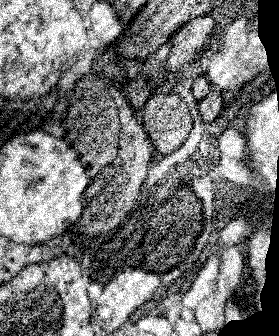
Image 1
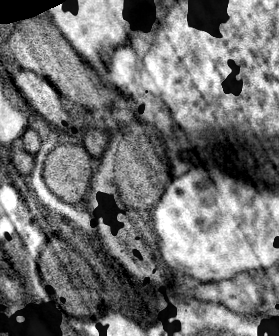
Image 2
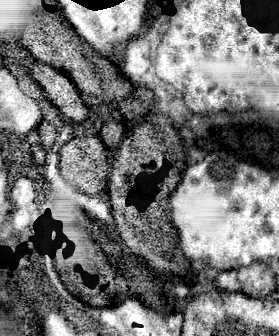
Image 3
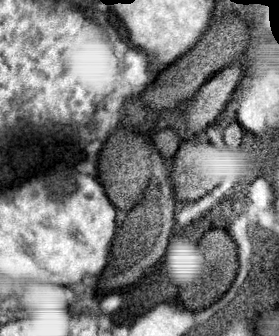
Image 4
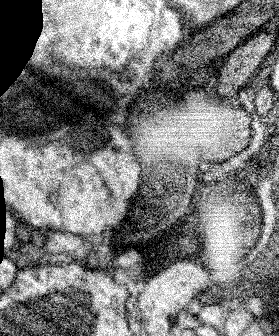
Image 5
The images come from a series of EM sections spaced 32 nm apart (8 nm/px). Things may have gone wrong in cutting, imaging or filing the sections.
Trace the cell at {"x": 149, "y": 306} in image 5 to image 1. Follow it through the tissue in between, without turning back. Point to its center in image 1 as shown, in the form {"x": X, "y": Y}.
{"x": 135, "y": 287}

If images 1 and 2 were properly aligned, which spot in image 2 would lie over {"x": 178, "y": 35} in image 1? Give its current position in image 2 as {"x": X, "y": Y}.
{"x": 47, "y": 87}

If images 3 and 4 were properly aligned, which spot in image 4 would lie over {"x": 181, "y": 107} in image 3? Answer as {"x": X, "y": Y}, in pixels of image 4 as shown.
{"x": 98, "y": 120}

